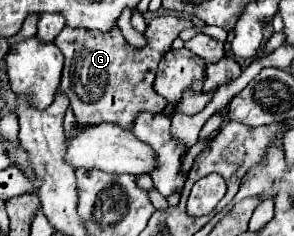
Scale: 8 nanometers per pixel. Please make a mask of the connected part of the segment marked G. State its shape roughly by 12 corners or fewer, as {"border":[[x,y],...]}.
{"border":[[154,16],[148,46],[64,28],[60,92],[78,124],[130,130],[162,112],[158,62],[190,20]]}

